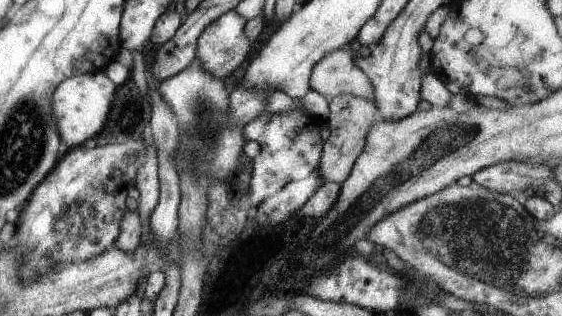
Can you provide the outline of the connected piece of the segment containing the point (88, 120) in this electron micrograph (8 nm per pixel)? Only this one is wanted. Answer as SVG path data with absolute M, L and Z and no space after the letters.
M103 72L74 75L60 81L51 94L51 111L59 139L69 148L74 148L97 135L105 125L115 97L115 87Z

